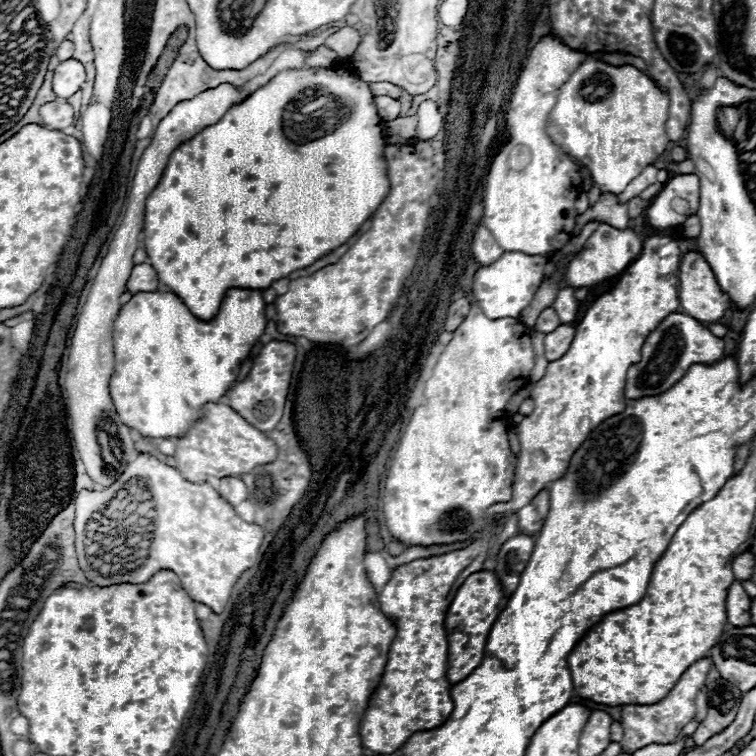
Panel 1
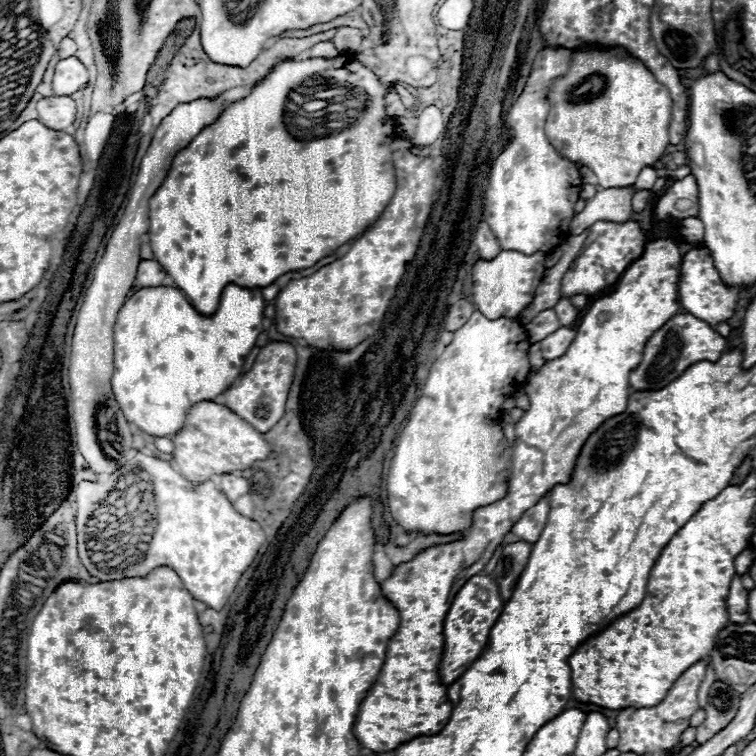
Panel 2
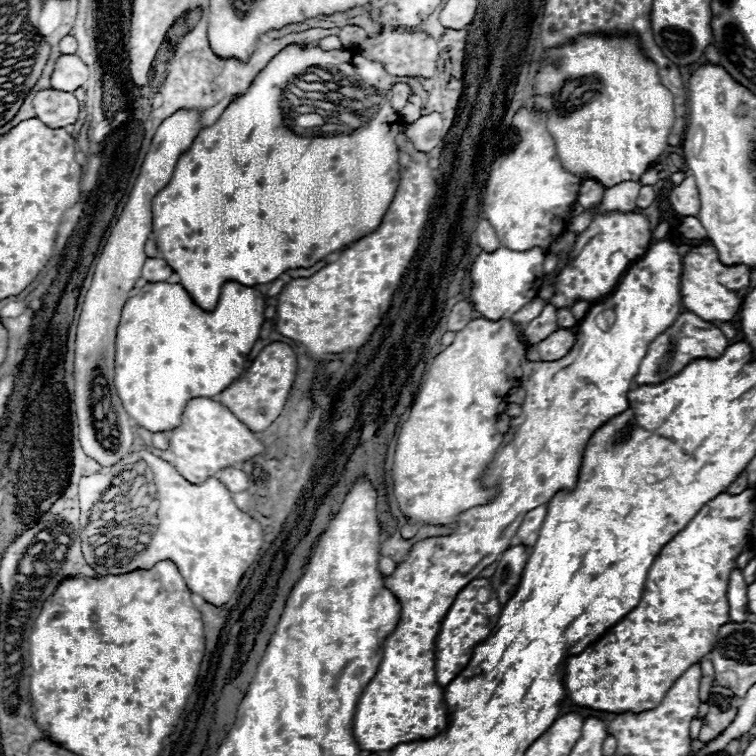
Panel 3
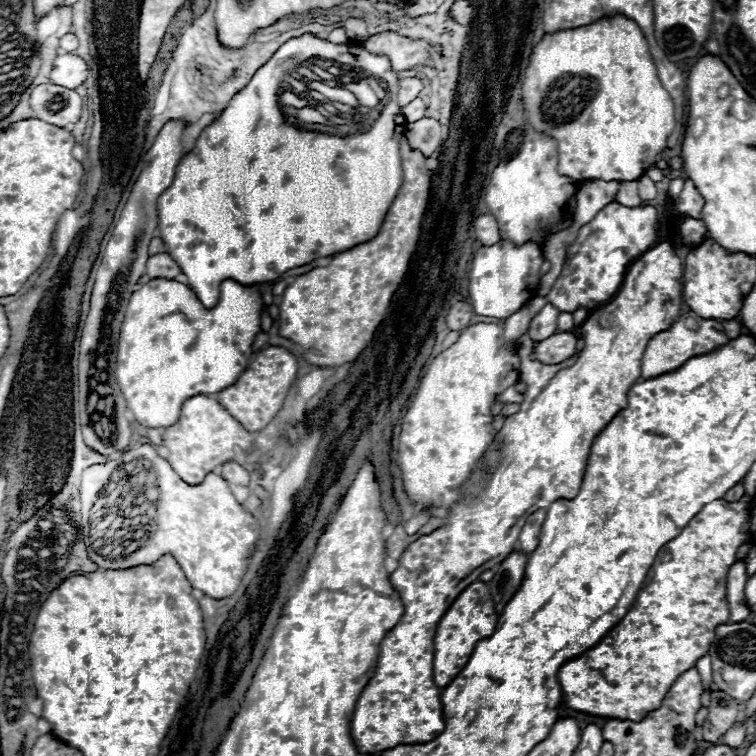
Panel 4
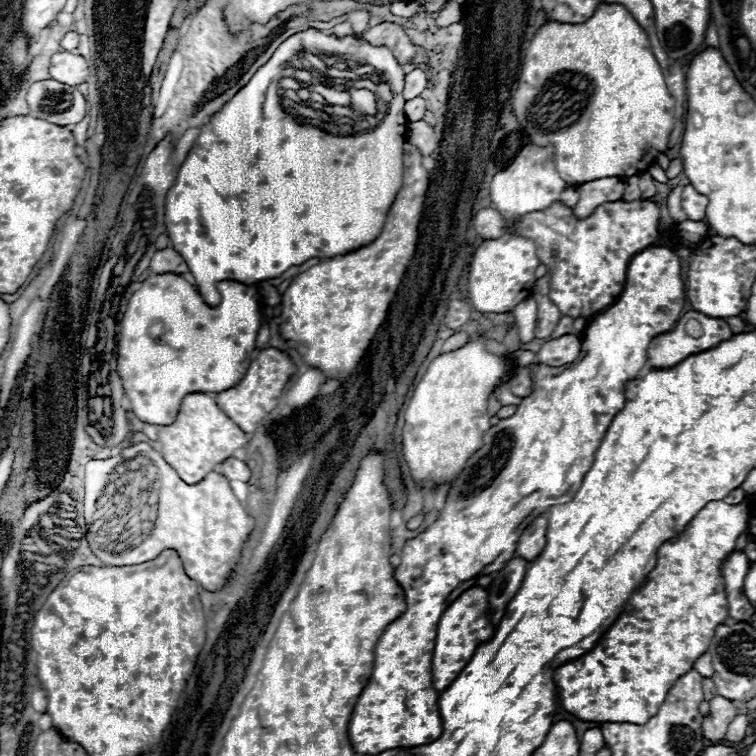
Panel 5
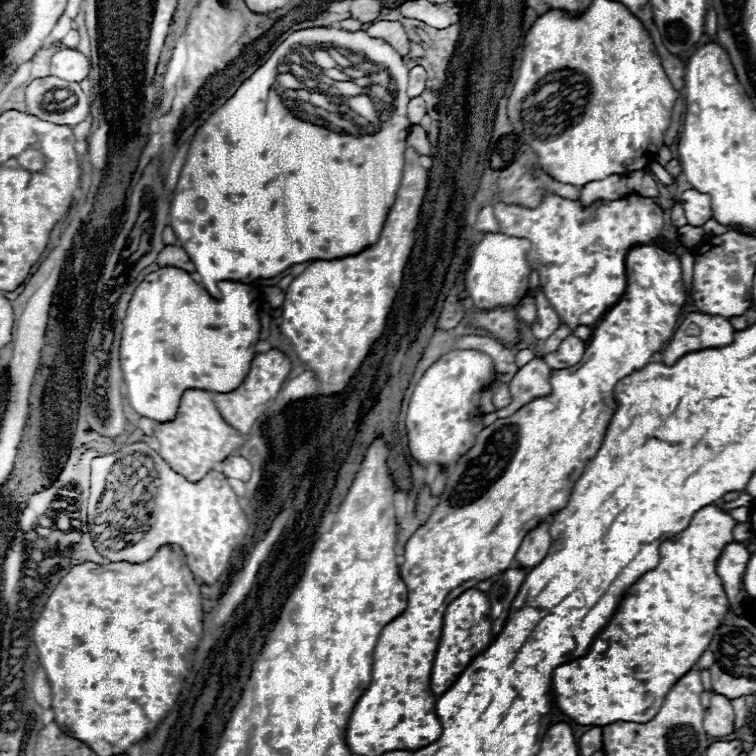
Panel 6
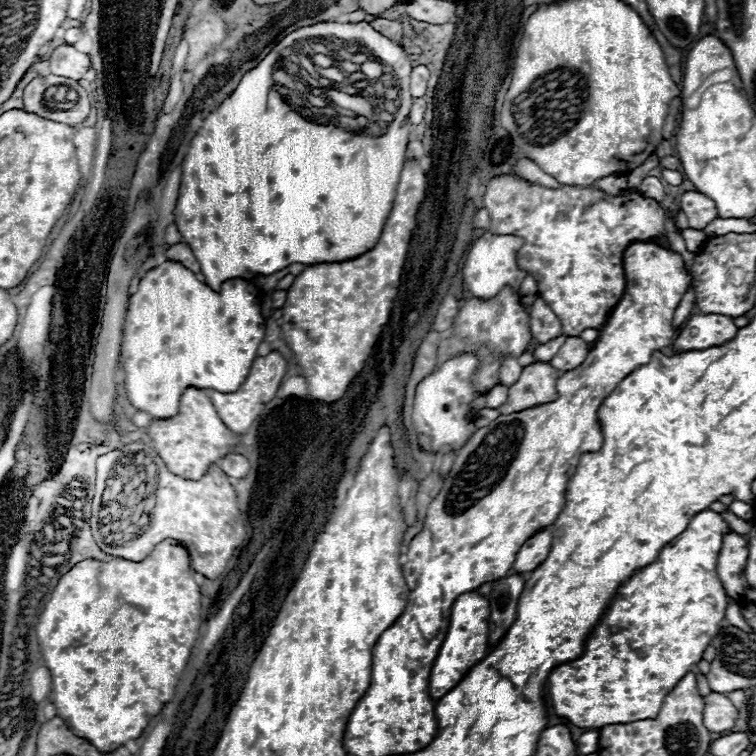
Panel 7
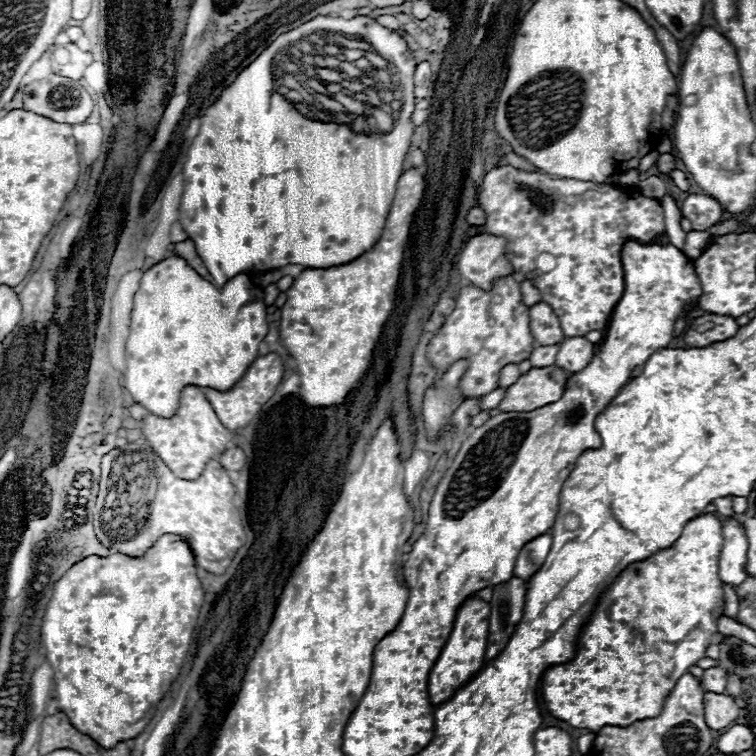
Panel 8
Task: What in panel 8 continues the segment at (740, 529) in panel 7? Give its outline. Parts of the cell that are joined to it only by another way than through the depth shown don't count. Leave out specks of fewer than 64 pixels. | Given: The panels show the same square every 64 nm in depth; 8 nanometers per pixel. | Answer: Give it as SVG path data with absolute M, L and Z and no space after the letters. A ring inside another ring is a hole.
M726 496L726 498L722 498L722 500L714 500L712 504L718 508L718 514L720 514L720 516L734 516L734 518L740 520L740 522L744 520L740 514L734 514L734 512L732 512L732 498L730 498L730 496Z

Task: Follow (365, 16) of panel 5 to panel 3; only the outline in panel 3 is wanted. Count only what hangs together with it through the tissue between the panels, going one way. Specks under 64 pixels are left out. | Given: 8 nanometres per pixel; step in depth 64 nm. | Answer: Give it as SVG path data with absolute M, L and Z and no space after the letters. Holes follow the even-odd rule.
M344 26L344 28L340 28L338 36L340 36L340 40L342 40L342 46L344 46L344 48L360 46L360 44L368 38L366 30L364 30L364 28L360 28L360 26Z

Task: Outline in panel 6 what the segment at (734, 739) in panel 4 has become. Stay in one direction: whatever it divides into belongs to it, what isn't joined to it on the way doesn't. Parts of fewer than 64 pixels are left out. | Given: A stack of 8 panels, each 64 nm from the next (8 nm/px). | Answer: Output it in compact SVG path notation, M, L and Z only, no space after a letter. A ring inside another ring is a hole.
M742 696L740 698L732 698L730 702L732 702L734 712L736 712L736 720L734 720L736 724L734 724L734 728L740 730L746 724L746 704L744 704L744 698Z

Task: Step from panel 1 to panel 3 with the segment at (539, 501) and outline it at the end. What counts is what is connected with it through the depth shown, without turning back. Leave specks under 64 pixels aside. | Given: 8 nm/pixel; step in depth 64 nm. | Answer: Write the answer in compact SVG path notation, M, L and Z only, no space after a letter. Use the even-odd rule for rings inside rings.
M538 506L534 510L530 510L524 518L524 522L520 524L516 536L518 540L524 544L524 546L534 546L536 544L536 538L538 538L538 532L542 528L542 522L546 518L546 506Z

